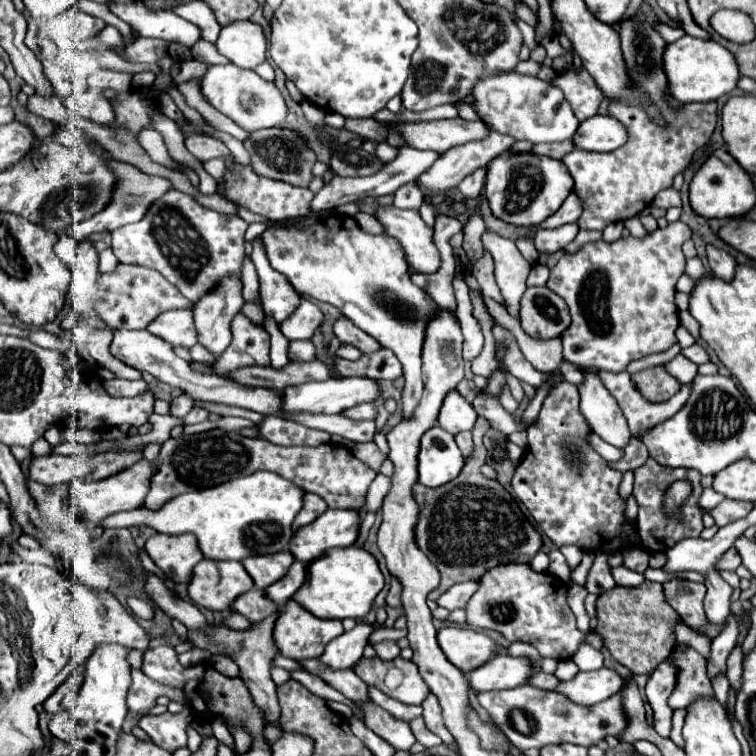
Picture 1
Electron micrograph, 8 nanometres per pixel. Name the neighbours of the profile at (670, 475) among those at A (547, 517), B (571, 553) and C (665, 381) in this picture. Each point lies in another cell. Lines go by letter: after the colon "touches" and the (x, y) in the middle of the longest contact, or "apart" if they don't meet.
A: touches (638, 533)
B: apart
C: apart

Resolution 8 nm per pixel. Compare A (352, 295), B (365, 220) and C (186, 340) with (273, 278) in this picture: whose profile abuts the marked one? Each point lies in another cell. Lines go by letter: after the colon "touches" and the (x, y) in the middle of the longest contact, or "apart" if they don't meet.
A: touches (278, 271)
B: apart
C: apart

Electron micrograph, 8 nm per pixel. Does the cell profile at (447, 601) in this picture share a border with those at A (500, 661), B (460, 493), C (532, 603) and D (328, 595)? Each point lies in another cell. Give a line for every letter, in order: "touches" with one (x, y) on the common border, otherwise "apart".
A: apart
B: touches (453, 585)
C: touches (472, 594)
D: apart

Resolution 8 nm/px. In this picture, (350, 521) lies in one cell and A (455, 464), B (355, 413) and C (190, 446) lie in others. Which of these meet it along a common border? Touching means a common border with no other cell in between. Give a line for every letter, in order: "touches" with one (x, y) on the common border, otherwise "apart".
A: apart
B: apart
C: touches (343, 508)

